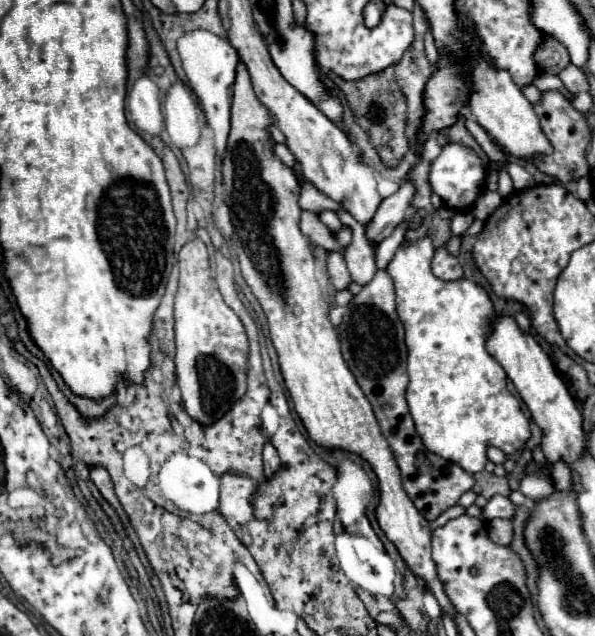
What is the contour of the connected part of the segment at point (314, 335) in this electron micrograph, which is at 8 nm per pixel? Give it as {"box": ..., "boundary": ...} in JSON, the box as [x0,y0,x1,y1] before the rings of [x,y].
{"box":[223,61,455,617],"boundary":[[[239,61],[233,83],[231,131],[223,157],[223,181],[225,197],[233,213],[235,251],[243,279],[267,315],[269,335],[279,355],[285,387],[291,393],[295,411],[299,413],[309,437],[321,447],[353,451],[371,463],[381,491],[381,499],[375,509],[379,527],[399,549],[409,569],[427,583],[427,589],[435,595],[441,609],[453,617],[455,607],[445,597],[431,557],[431,525],[425,517],[421,517],[421,513],[417,513],[415,505],[403,491],[401,471],[393,451],[381,435],[373,409],[341,355],[339,339],[329,321],[329,305],[323,299],[315,277],[311,243],[299,229],[299,181],[293,169],[275,155],[275,141],[267,131],[271,123],[273,117],[269,109],[255,97],[247,67]]]}

